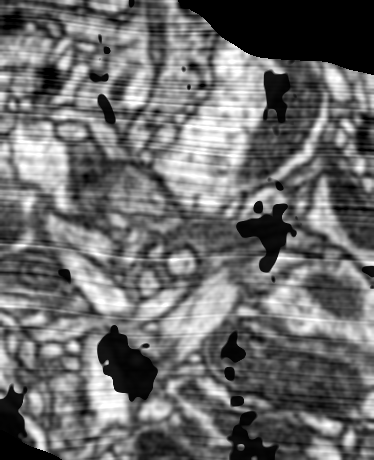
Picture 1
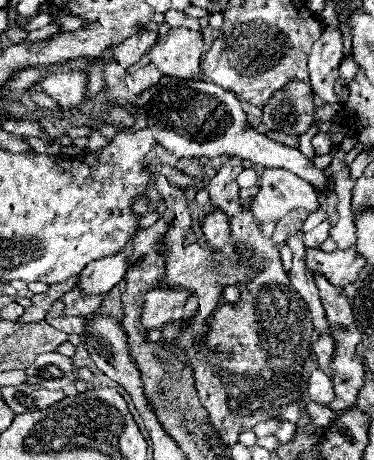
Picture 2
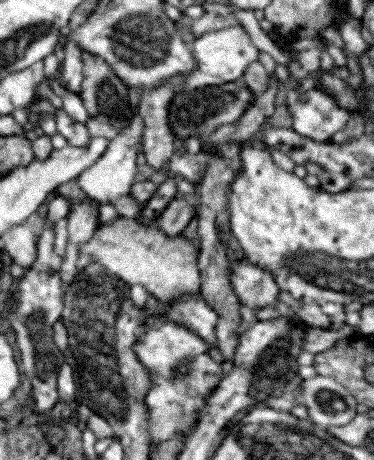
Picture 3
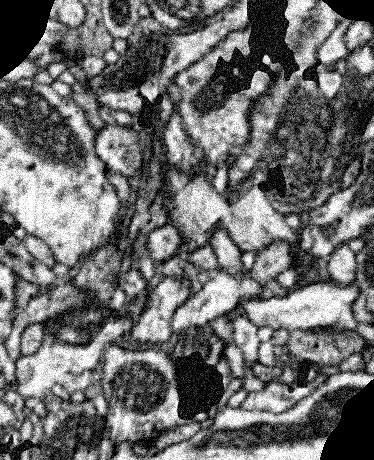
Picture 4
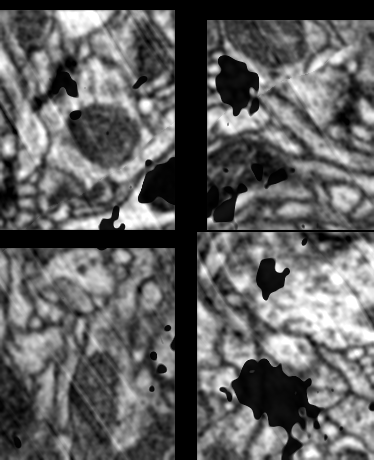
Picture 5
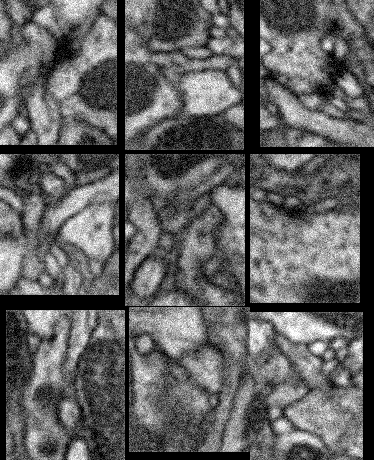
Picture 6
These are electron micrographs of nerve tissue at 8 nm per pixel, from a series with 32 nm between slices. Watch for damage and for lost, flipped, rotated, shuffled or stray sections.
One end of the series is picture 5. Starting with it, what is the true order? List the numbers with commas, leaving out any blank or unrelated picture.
5, 2, 6, 3, 4, 1

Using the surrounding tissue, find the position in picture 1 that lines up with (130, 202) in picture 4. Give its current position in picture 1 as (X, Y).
(214, 221)

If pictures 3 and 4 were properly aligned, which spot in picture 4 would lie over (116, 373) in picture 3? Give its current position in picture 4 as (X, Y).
(280, 127)

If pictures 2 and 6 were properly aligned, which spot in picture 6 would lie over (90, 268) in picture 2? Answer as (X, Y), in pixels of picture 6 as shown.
(269, 331)

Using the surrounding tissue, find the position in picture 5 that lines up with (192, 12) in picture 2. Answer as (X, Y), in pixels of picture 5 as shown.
(170, 90)

